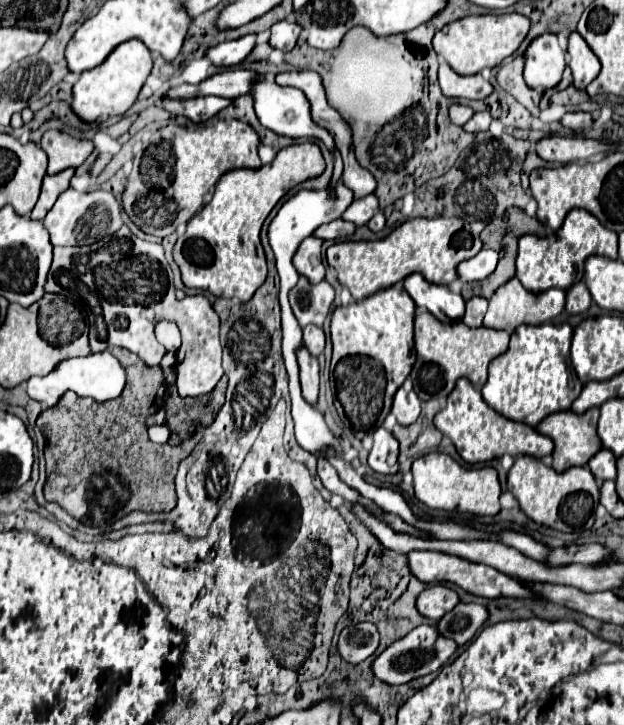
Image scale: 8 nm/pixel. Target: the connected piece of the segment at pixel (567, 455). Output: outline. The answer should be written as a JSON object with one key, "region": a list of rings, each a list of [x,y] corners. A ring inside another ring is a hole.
{"region":[[[591,408],[585,414],[575,414],[571,410],[555,412],[543,418],[543,422],[539,422],[537,430],[555,442],[553,468],[557,472],[565,472],[571,466],[585,466],[591,460],[591,456],[595,456],[603,448],[601,438],[597,436],[597,420],[599,420],[599,408]]]}

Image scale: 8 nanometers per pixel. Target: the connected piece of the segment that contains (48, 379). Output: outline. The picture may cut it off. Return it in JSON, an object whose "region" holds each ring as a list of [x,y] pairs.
{"region":[[[107,350],[99,354],[89,354],[83,358],[69,358],[55,366],[55,370],[47,376],[33,376],[27,382],[27,392],[33,400],[39,400],[45,408],[51,408],[59,402],[65,392],[75,392],[77,396],[91,396],[97,402],[105,402],[117,398],[125,386],[125,372],[119,366],[117,358],[113,358]]]}

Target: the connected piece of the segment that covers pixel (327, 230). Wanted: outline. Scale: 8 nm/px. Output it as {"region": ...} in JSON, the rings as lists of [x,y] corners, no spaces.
{"region":[[[335,220],[329,224],[319,226],[319,230],[315,230],[315,238],[321,240],[335,240],[335,238],[343,238],[343,236],[351,236],[355,232],[355,224],[345,222],[345,220]]]}

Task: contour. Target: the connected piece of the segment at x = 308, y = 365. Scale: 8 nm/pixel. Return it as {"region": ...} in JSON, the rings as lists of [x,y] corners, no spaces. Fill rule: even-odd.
{"region":[[[299,350],[299,370],[301,370],[301,388],[303,388],[303,398],[317,406],[319,398],[319,362],[307,354],[307,350]]]}

